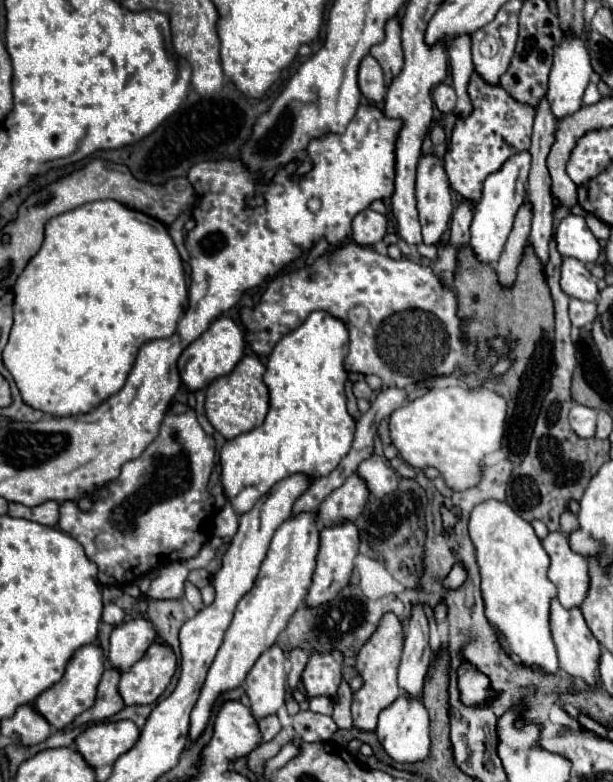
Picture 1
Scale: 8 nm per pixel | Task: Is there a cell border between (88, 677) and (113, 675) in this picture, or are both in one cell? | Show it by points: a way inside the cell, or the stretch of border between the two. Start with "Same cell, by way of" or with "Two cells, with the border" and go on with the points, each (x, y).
Two cells, with the border (69, 728), (79, 714), (93, 707), (97, 688), (107, 668)

